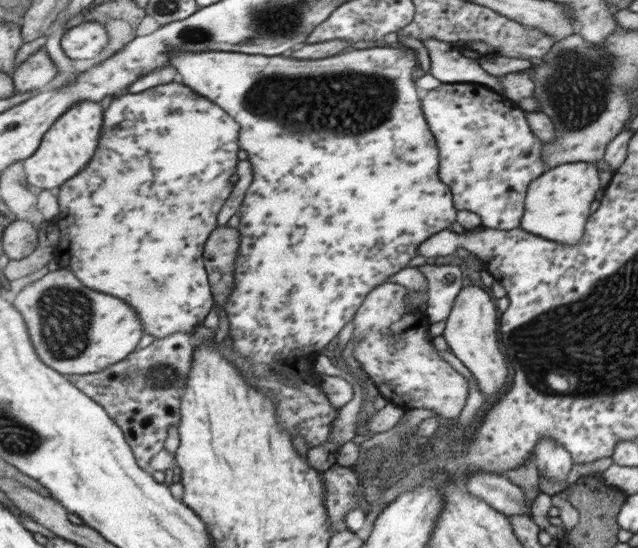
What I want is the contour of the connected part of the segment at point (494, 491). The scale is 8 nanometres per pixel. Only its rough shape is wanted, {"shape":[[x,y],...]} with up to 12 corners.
{"shape":[[468,474],[471,494],[504,515],[528,514],[525,491],[507,477]]}

